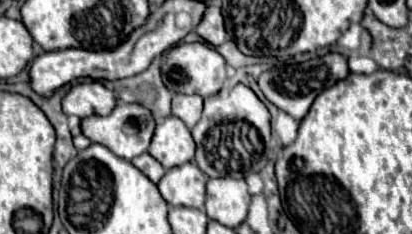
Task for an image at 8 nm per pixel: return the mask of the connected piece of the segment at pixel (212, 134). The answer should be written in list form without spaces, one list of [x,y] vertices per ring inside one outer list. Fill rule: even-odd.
[[[235,85],[227,95],[205,99],[203,117],[193,127],[197,143],[195,161],[209,177],[245,177],[251,171],[261,171],[271,155],[269,111],[247,85]]]

